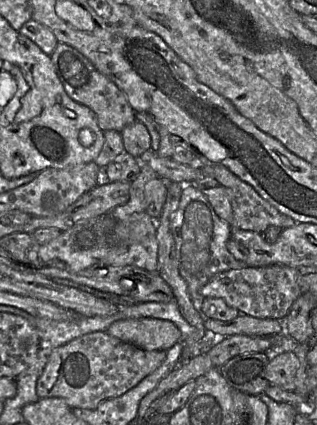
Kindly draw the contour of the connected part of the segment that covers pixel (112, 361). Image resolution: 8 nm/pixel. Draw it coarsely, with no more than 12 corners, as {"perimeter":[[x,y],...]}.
{"perimeter":[[93,332],[54,349],[39,399],[95,409],[166,351]]}

